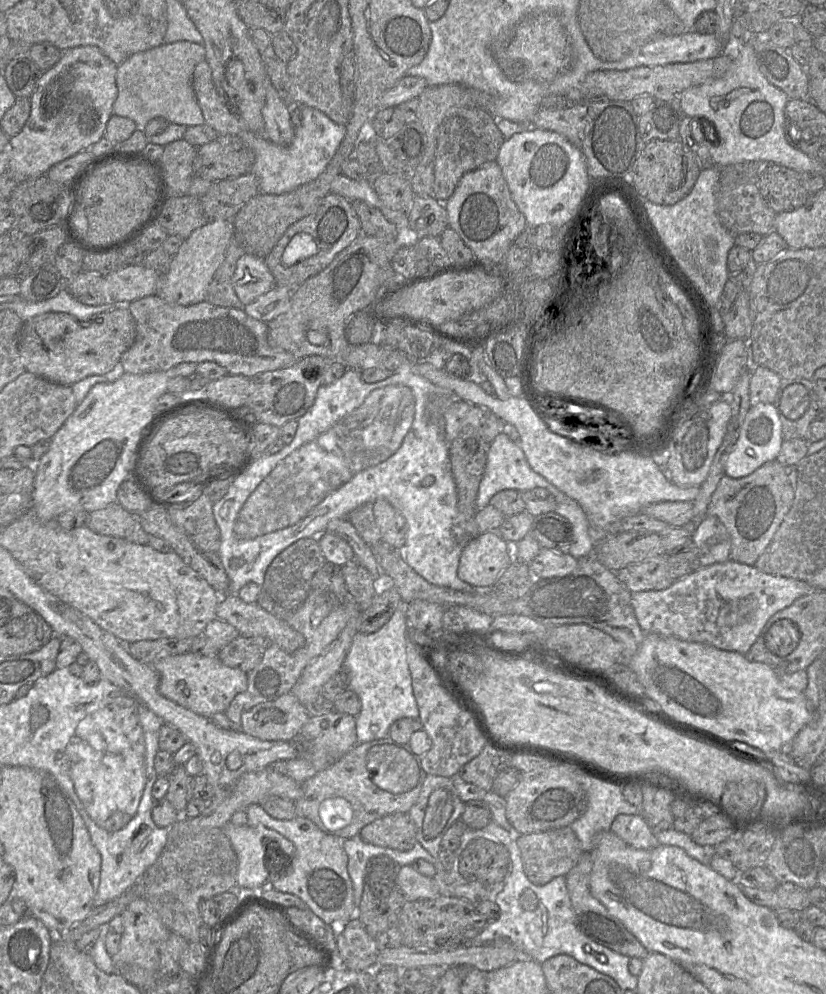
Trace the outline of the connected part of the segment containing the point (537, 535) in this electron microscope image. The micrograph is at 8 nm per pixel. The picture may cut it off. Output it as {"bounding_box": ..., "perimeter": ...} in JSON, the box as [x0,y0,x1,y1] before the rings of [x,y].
{"bounding_box":[528,511,572,554],"perimeter":[[[554,511],[535,516],[528,534],[538,541],[541,548],[569,554],[572,543],[570,523]]]}

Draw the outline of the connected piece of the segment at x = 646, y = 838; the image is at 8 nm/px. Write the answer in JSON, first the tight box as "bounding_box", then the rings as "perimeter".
{"bounding_box":[610,814,660,849],"perimeter":[[[639,814],[618,815],[612,822],[610,831],[637,849],[650,849],[660,845],[646,820]]]}

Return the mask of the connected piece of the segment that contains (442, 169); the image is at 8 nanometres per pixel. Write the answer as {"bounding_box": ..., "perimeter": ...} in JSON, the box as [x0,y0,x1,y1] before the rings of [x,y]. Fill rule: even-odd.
{"bounding_box":[432,107,504,200],"perimeter":[[[461,107],[446,115],[437,138],[432,196],[437,200],[447,200],[465,173],[496,160],[504,142],[496,122],[497,119],[481,107]]]}

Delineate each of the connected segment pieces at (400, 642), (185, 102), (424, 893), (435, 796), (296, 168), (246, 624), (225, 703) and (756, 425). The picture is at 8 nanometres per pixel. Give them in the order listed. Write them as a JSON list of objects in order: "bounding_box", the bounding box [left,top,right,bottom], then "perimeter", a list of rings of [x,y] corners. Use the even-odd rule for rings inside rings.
[{"bounding_box":[343,603,419,743],"perimeter":[[[405,603],[395,610],[390,619],[376,632],[357,632],[343,662],[347,674],[347,688],[354,691],[361,701],[360,713],[355,717],[359,743],[388,737],[390,726],[401,718],[419,718],[419,710],[413,695],[412,679],[407,662],[407,619]]]},{"bounding_box":[113,41,205,128],"perimeter":[[[190,41],[163,43],[133,54],[117,68],[118,95],[113,104],[113,114],[133,120],[139,128],[156,117],[163,117],[170,124],[187,127],[204,124],[192,87],[192,77],[196,65],[205,59],[204,46]]]},{"bounding_box":[397,865,440,901],"perimeter":[[[411,865],[400,868],[397,883],[406,901],[433,899],[440,896],[436,880],[418,873]]]},{"bounding_box":[408,774,464,859],"perimeter":[[[427,774],[417,801],[408,814],[416,827],[417,841],[438,859],[441,850],[441,840],[446,831],[461,818],[464,802],[460,799],[452,778]]]},{"bounding_box":[237,112,346,194],"perimeter":[[[313,112],[313,113],[303,113],[302,123],[300,126],[295,128],[294,138],[292,142],[287,146],[276,145],[271,141],[269,141],[263,134],[253,133],[250,131],[241,132],[237,136],[239,136],[253,150],[255,154],[255,161],[250,173],[253,173],[258,179],[259,194],[284,194],[284,193],[293,191],[299,186],[306,184],[308,182],[311,182],[316,178],[318,178],[323,173],[323,171],[327,168],[328,164],[335,156],[338,148],[340,147],[342,141],[344,140],[345,135],[346,135],[346,125],[336,124],[334,121],[332,121],[328,116],[326,116],[322,112]]]},{"bounding_box":[216,594,305,653],"perimeter":[[[236,594],[221,596],[216,616],[235,627],[241,636],[264,636],[288,653],[297,651],[305,644],[305,638],[300,632],[263,609],[257,602],[246,603]]]},{"bounding_box":[152,652,248,718],"perimeter":[[[192,652],[168,655],[157,659],[152,667],[159,676],[158,689],[162,696],[207,718],[225,713],[234,697],[248,686],[247,673],[224,665],[216,656]]]},{"bounding_box":[724,403,783,478],"perimeter":[[[758,403],[748,410],[740,434],[725,463],[724,474],[741,478],[754,472],[766,462],[777,458],[783,443],[782,423],[773,403]]]}]

